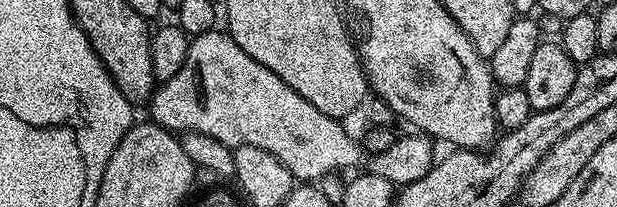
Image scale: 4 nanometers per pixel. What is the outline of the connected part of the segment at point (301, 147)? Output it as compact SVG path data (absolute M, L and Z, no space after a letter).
M214 30L202 36L192 37L189 41L187 58L183 66L179 66L179 74L175 78L164 81L154 91L152 100L147 105L152 123L169 129L174 134L198 132L208 134L211 138L219 138L228 148L243 146L259 146L259 150L267 150L292 174L297 182L319 182L327 174L344 173L344 168L353 168L363 157L363 148L349 137L349 132L342 121L323 114L303 98L303 94L295 94L279 74L267 70L251 54L247 54L233 37L225 30Z

